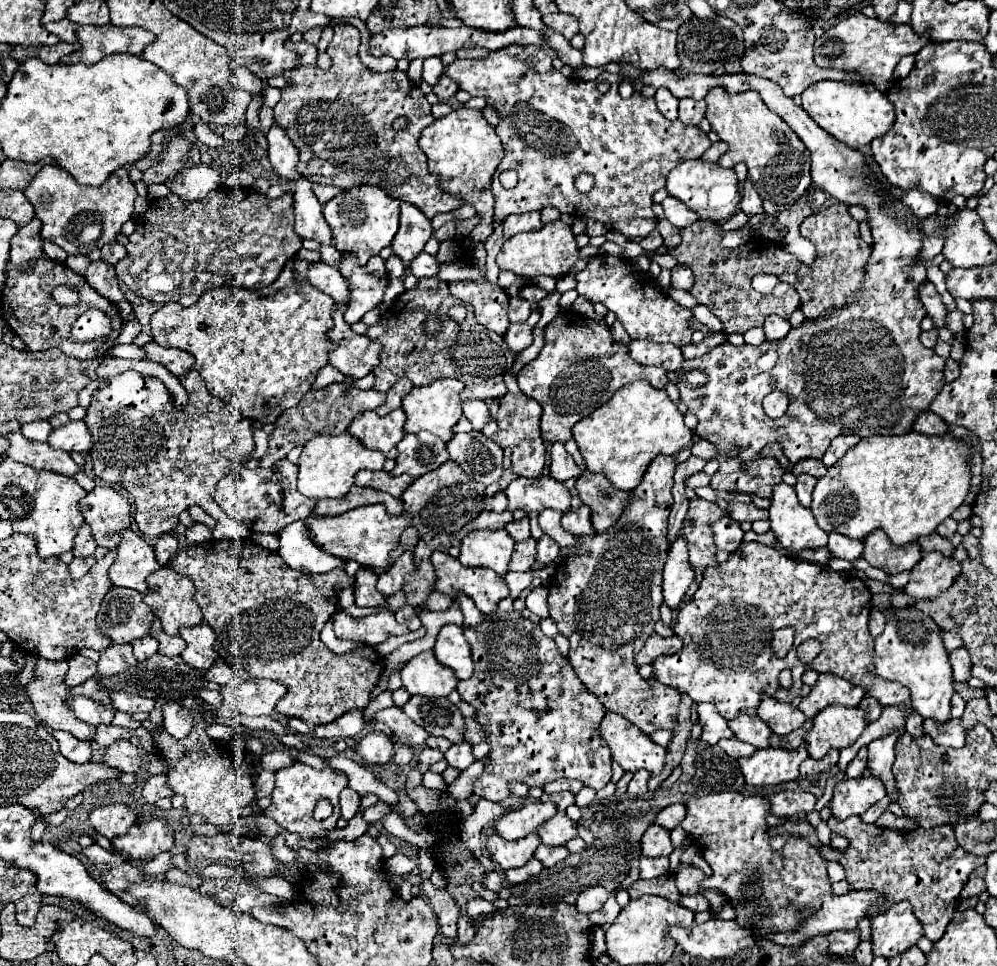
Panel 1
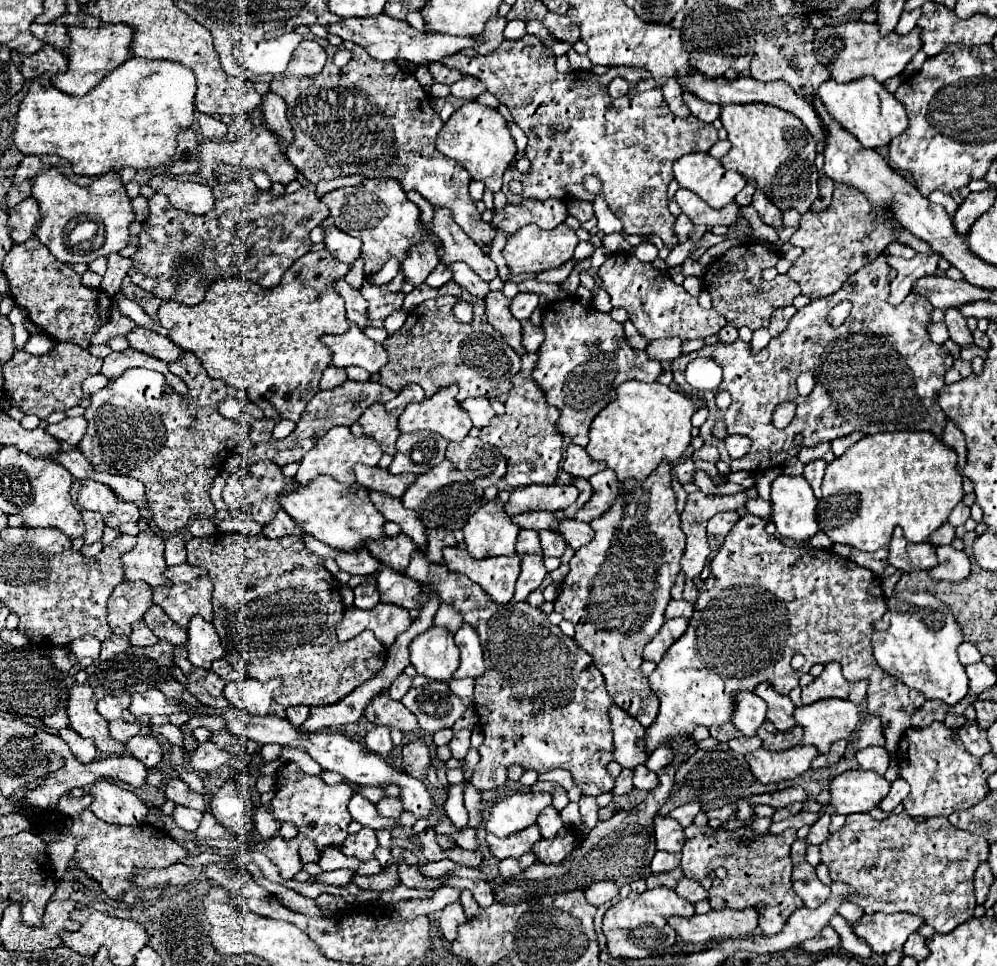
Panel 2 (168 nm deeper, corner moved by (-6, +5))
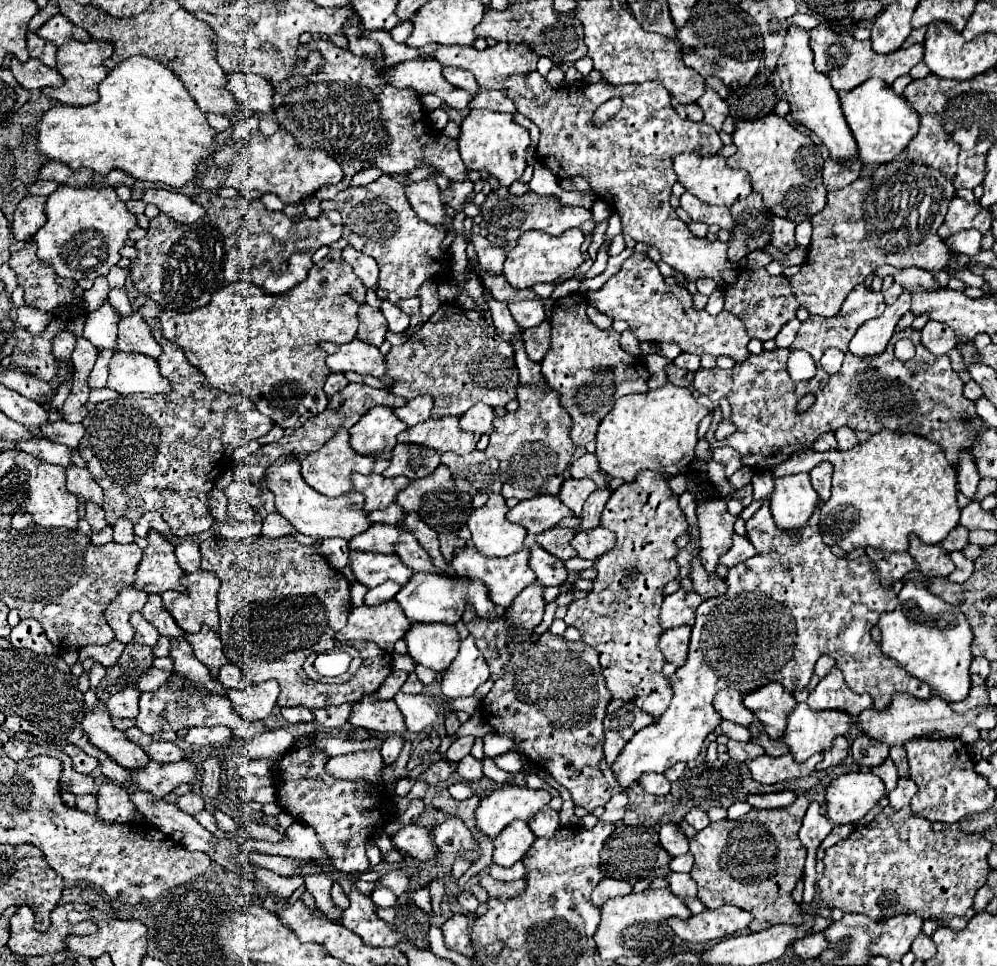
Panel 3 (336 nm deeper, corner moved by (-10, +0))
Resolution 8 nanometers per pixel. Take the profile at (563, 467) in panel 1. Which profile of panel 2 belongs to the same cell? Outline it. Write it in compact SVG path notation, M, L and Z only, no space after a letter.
M570 444L566 450L566 460L562 464L562 470L576 478L590 478L590 476L606 470L606 466L604 466L604 462L592 460L584 448Z

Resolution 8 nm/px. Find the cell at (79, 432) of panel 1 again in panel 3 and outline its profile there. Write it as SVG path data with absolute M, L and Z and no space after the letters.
M62 419L54 421L54 423L44 423L44 427L40 427L40 431L44 433L46 439L54 441L54 443L62 443L66 447L72 447L76 449L80 439L84 437L84 427L80 423L72 425L72 423L66 423Z

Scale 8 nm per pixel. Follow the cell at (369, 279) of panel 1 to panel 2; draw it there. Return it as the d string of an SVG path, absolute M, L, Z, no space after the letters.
M370 278L364 280L360 292L368 300L368 320L384 320L388 314L402 308L402 292L384 292L384 286L372 284Z

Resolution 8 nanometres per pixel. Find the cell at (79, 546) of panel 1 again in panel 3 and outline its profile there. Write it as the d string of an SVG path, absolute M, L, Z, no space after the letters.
M86 503L86 521L90 523L92 531L102 531L106 527L106 521L104 521L104 509L102 505L96 505L96 503Z

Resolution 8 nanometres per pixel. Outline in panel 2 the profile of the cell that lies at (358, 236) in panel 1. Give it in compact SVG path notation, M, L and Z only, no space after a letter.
M392 178L382 180L364 180L354 188L340 188L322 196L322 202L328 206L334 224L350 236L362 240L362 258L366 274L378 272L390 256L404 260L404 254L422 238L420 210L414 202L406 198L402 186Z

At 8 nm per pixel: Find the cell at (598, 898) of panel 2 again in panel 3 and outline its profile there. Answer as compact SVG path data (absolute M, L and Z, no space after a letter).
M602 879L594 891L592 891L592 903L596 907L602 907L608 899L618 897L618 895L628 895L632 893L632 885L622 879Z

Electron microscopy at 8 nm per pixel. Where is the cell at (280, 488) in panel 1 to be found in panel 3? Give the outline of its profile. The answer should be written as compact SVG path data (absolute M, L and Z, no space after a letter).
M232 481L224 491L228 495L228 515L232 519L238 519L238 521L244 521L244 523L266 519L268 513L262 507L260 491L256 489L254 483Z

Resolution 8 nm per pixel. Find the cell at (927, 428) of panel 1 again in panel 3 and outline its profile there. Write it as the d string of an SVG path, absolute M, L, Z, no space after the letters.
M968 451L960 453L960 463L958 463L958 483L960 483L960 491L974 501L976 491L978 491L978 483L980 483L980 475L976 471L976 463L972 461Z

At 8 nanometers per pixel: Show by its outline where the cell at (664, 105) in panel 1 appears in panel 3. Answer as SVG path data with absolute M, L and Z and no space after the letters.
M672 99L672 105L674 105L674 109L676 109L676 113L682 117L682 119L688 119L688 121L702 121L702 111L700 111L700 107L696 105L696 103L690 103L690 105L682 105L682 103L678 103L676 99Z

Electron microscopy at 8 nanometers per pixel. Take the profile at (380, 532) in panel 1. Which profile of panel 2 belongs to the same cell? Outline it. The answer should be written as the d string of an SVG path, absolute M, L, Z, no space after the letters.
M318 476L308 486L300 486L292 494L282 494L280 504L306 534L336 550L356 552L366 548L366 544L370 542L380 542L382 538L386 538L386 518L382 518L382 514L374 508L368 498L368 490L360 484L344 486L328 476Z

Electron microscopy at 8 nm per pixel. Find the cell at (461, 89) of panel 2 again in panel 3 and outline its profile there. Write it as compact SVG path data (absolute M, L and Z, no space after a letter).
M480 89L476 93L476 97L470 103L470 109L492 109L492 111L512 113L512 115L518 113L516 111L516 105L508 97L504 97L498 91L484 91L484 89Z

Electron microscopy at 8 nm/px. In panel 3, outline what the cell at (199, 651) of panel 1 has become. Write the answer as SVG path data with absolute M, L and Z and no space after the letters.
M202 627L198 633L186 635L186 639L190 641L196 659L202 661L208 667L212 679L216 679L220 667L228 663L228 659L222 653L222 643L218 633L214 633L210 627Z

